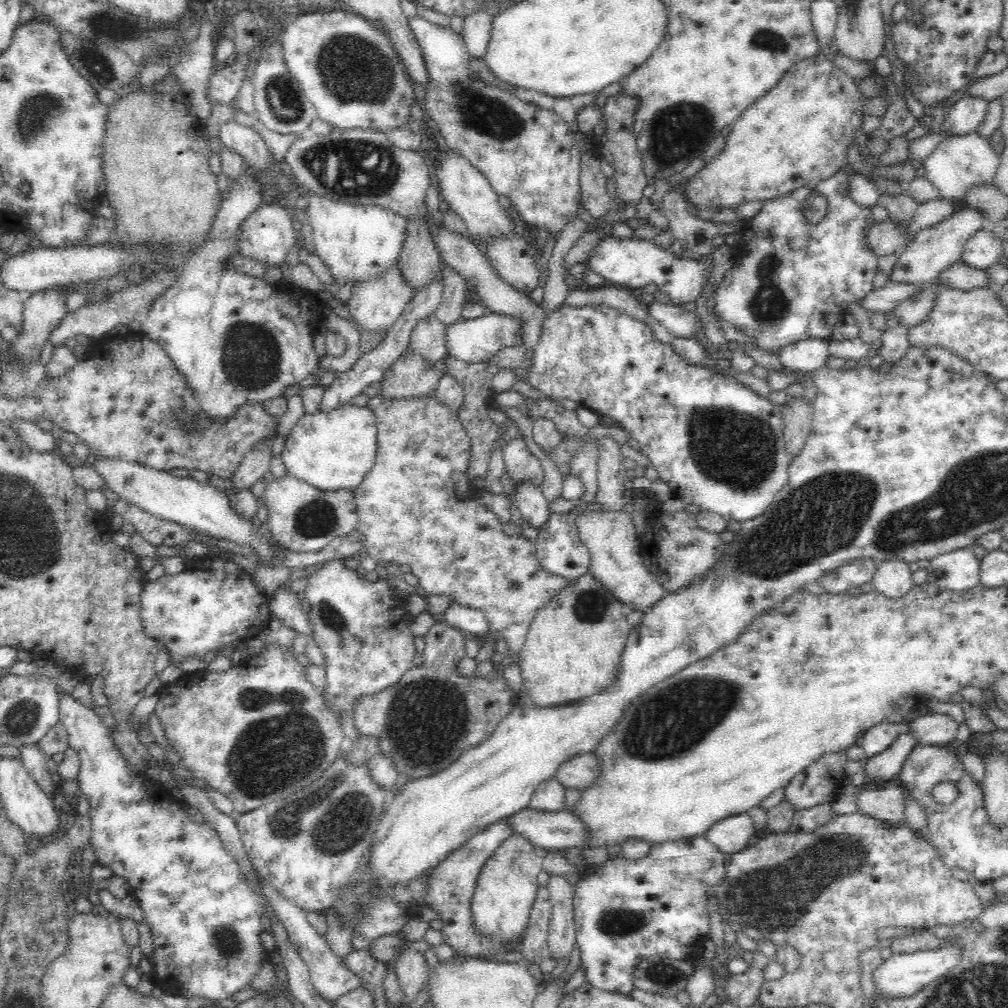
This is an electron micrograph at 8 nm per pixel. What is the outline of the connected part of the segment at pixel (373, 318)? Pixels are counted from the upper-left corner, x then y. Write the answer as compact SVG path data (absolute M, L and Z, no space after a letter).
M397 266L390 268L386 274L382 274L374 280L366 281L366 284L354 288L347 308L352 324L362 333L382 333L386 336L388 330L400 319L405 307L416 294L405 284L401 270Z

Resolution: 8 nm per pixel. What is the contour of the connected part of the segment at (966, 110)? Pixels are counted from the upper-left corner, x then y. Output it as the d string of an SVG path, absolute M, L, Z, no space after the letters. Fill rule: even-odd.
M965 95L946 110L942 130L948 135L974 132L986 116L989 101Z

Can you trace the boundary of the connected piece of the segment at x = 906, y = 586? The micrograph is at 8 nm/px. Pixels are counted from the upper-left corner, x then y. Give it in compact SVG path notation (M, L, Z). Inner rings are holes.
M891 560L877 563L872 577L873 590L884 596L896 598L904 596L915 584L908 563L902 560Z

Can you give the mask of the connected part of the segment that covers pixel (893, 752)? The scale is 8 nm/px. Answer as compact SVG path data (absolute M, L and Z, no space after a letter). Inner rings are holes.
M905 730L899 734L898 739L894 740L885 752L868 758L866 769L863 771L864 782L867 784L876 780L884 782L893 780L916 746L917 740L909 732Z

